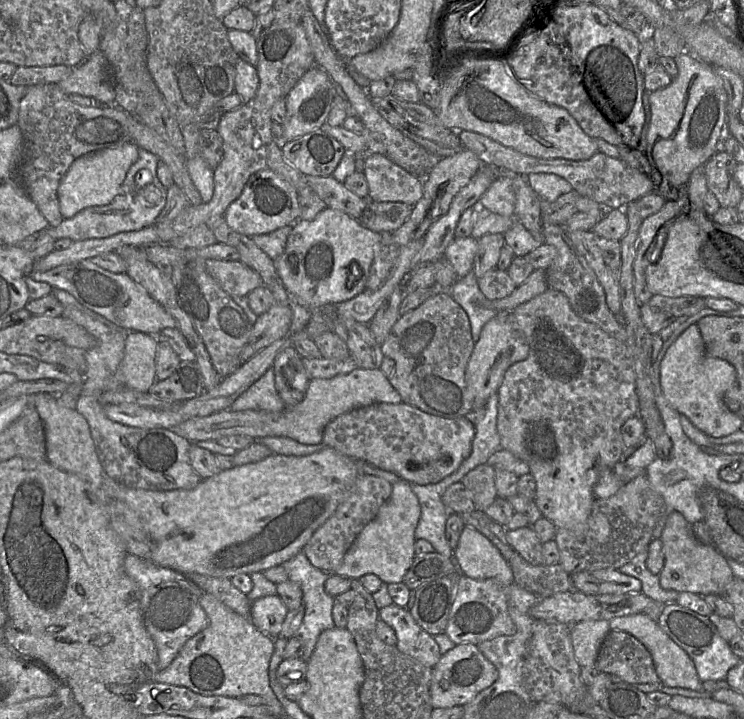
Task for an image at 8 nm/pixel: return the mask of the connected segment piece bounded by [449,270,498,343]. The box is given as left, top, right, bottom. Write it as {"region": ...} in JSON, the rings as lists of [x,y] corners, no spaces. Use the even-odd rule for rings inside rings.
{"region":[[[474,270],[465,277],[458,278],[449,290],[450,296],[466,312],[473,342],[477,342],[483,326],[497,315],[497,311],[483,307],[484,302],[490,302],[478,286]]]}

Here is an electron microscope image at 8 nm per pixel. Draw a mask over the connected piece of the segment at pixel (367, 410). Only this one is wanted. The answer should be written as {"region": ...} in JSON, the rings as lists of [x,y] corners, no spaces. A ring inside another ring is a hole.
{"region":[[[404,402],[373,403],[332,419],[323,430],[322,443],[348,457],[393,472],[409,482],[426,485],[437,483],[457,470],[470,455],[474,436],[475,428],[469,417],[447,419],[428,414]]]}

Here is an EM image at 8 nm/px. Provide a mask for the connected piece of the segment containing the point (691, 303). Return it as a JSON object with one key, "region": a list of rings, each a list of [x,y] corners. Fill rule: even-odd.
{"region":[[[652,295],[640,306],[645,327],[654,335],[679,318],[688,318],[705,308],[705,299],[697,297],[666,297]]]}

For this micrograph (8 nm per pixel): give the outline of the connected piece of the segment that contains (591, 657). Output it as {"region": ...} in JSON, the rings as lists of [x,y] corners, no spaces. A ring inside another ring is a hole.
{"region":[[[587,620],[571,625],[572,646],[580,667],[595,667],[602,642],[610,631],[608,620]]]}

